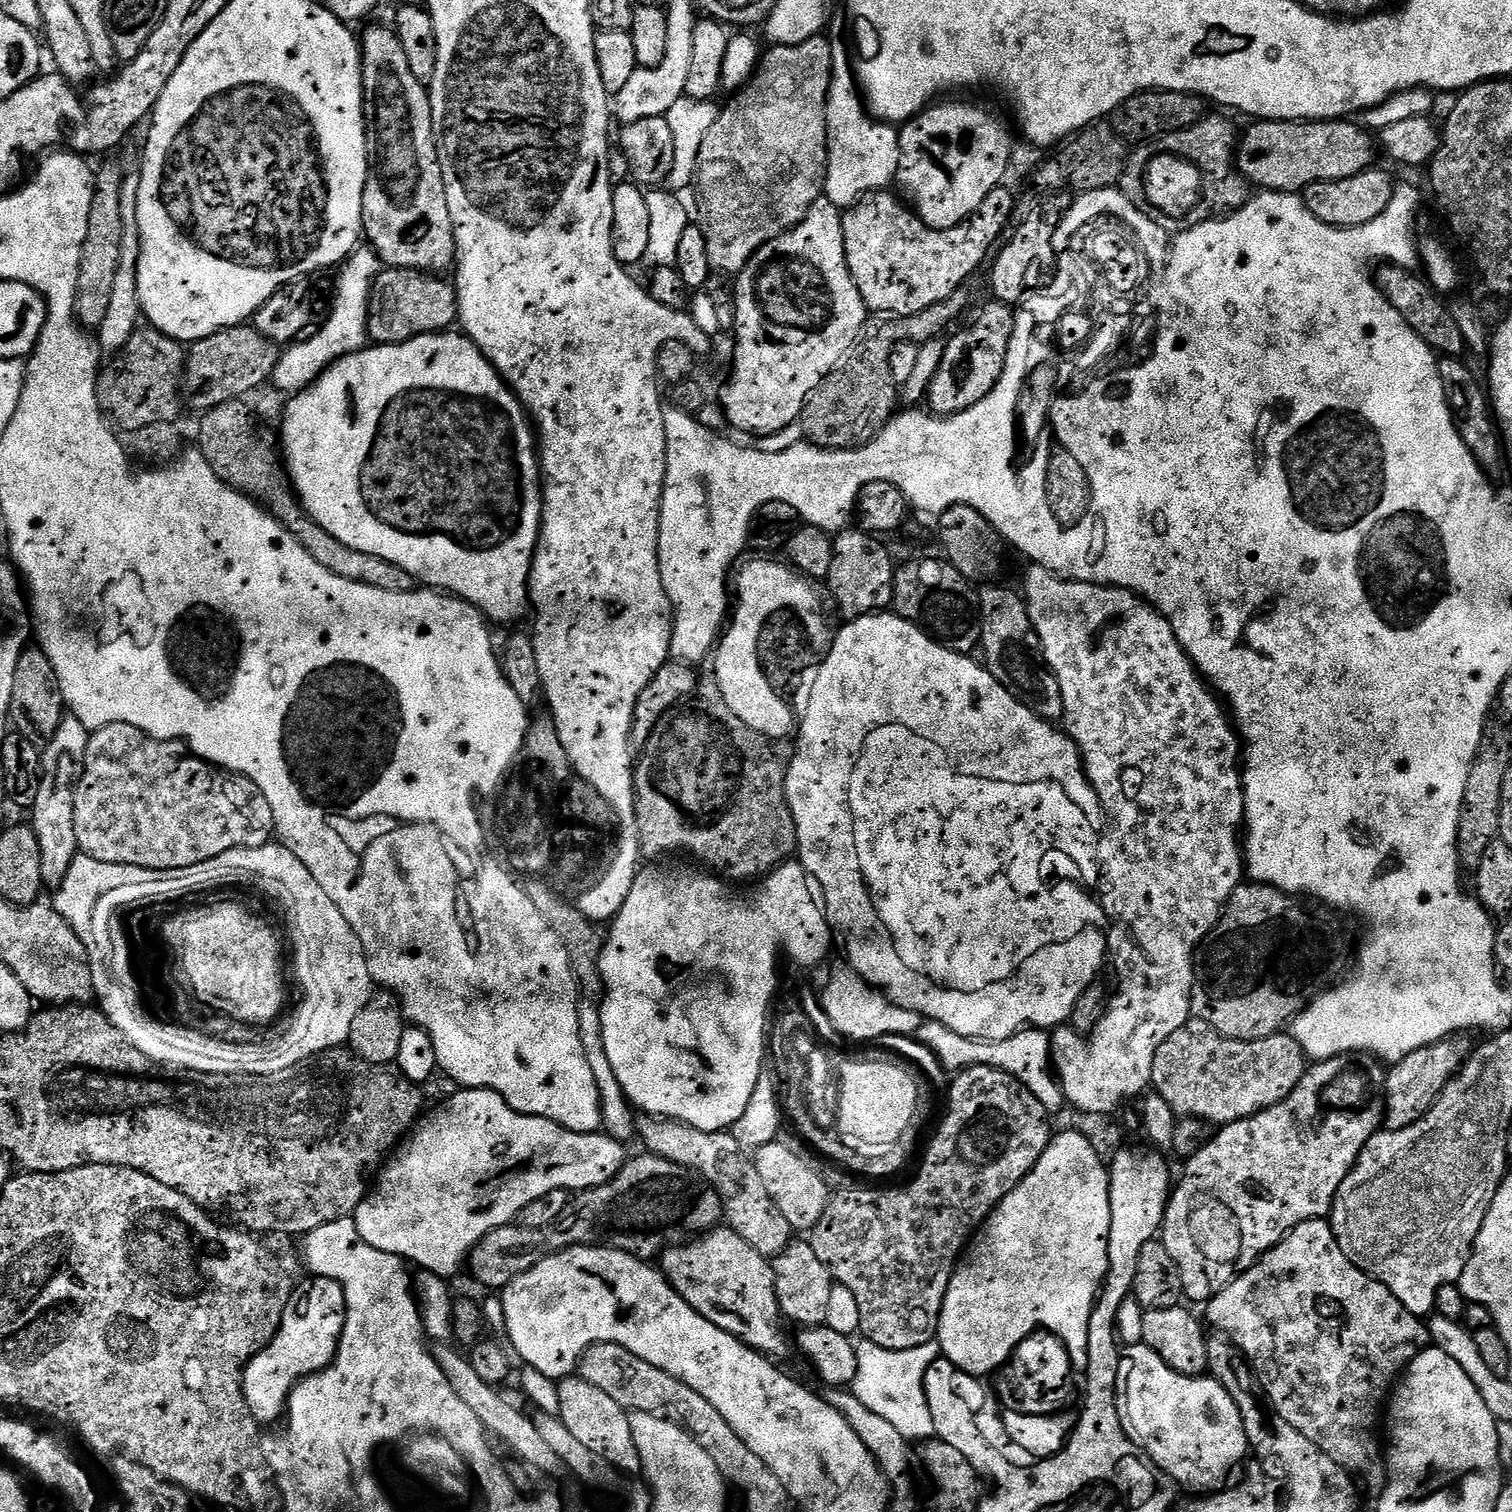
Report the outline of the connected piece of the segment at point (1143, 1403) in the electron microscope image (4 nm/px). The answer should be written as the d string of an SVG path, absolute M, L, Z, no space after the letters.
M1142 1342L1123 1349L1116 1379L1116 1409L1122 1430L1137 1449L1142 1450L1161 1473L1164 1471L1170 1479L1188 1488L1204 1488L1218 1482L1216 1485L1219 1485L1229 1475L1227 1472L1243 1458L1248 1444L1238 1408L1218 1381L1208 1374L1187 1376L1174 1370L1154 1349Z

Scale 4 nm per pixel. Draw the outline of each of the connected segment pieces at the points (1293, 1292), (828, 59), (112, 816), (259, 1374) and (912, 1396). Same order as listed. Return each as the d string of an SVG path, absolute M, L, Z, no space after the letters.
M1321 1218L1307 1220L1296 1228L1291 1228L1269 1252L1263 1252L1255 1264L1251 1264L1245 1272L1241 1272L1235 1280L1230 1281L1217 1296L1212 1297L1206 1305L1206 1311L1208 1311L1209 1320L1207 1323L1209 1325L1212 1323L1216 1327L1213 1329L1219 1335L1227 1336L1232 1345L1248 1361L1252 1373L1256 1375L1256 1383L1261 1393L1266 1397L1272 1411L1287 1424L1294 1426L1294 1430L1298 1430L1298 1434L1306 1434L1306 1438L1310 1438L1310 1442L1314 1442L1314 1446L1318 1446L1318 1450L1325 1452L1338 1467L1353 1477L1359 1478L1361 1476L1373 1488L1373 1493L1383 1492L1386 1487L1386 1468L1382 1463L1382 1444L1380 1448L1379 1442L1376 1441L1376 1423L1379 1420L1381 1423L1382 1409L1385 1407L1398 1377L1419 1352L1429 1347L1428 1325L1421 1317L1406 1310L1406 1306L1402 1306L1402 1302L1398 1302L1398 1298L1394 1298L1394 1294L1385 1284L1368 1276L1362 1270L1358 1270L1358 1266L1350 1266L1350 1258L1346 1258L1346 1254L1342 1254L1342 1246L1338 1246L1338 1242L1334 1238L1331 1223L1327 1219Z
M823 35L810 38L806 42L798 42L798 46L772 46L761 55L759 64L751 80L731 97L727 105L721 107L720 117L710 126L706 138L702 138L702 150L696 155L696 174L694 177L694 193L696 192L696 212L700 215L700 232L704 235L704 252L708 255L708 264L716 272L732 272L738 274L750 262L750 258L766 242L778 238L784 232L798 226L806 218L806 214L824 196L824 179L828 173L828 83L832 77L834 57L831 43Z
M126 722L107 724L95 729L89 735L88 749L84 755L84 766L75 789L74 838L76 839L76 847L83 855L107 864L145 868L145 870L154 870L158 874L164 874L164 872L176 874L186 866L194 866L198 862L206 862L218 854L226 854L226 850L260 848L273 839L276 830L274 814L270 810L270 802L266 802L262 790L258 790L258 786L254 786L254 782L250 782L250 778L237 776L235 772L221 770L209 764L208 761L201 760L199 756L189 751L183 743L175 740L156 740L152 736L147 736L142 730L138 730L138 726L130 726Z
M312 1276L295 1285L292 1301L286 1306L280 1328L271 1344L244 1368L244 1397L261 1425L268 1426L285 1415L288 1395L313 1372L332 1363L342 1338L346 1298L342 1286L325 1276Z
M861 1339L856 1344L856 1357L858 1358L858 1370L854 1381L854 1394L862 1402L862 1406L870 1406L874 1414L886 1418L898 1434L902 1434L908 1442L927 1440L934 1433L934 1422L930 1418L930 1408L924 1394L924 1375L930 1366L930 1362L941 1359L942 1353L939 1343L933 1342L914 1346L910 1350L886 1350L882 1346L874 1346L869 1340Z

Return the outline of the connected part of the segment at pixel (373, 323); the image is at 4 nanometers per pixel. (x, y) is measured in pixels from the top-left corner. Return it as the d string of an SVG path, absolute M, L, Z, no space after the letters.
M385 267L368 295L368 338L373 345L405 344L415 336L449 331L458 320L456 285L451 279L409 268Z

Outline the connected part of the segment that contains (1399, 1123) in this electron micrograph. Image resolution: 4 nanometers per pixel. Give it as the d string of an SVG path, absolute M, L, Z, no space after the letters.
M1460 1038L1440 1040L1437 1044L1406 1054L1397 1064L1387 1069L1384 1077L1384 1124L1391 1130L1402 1130L1418 1122L1432 1109L1442 1090L1460 1070L1460 1065L1470 1055L1470 1044Z

